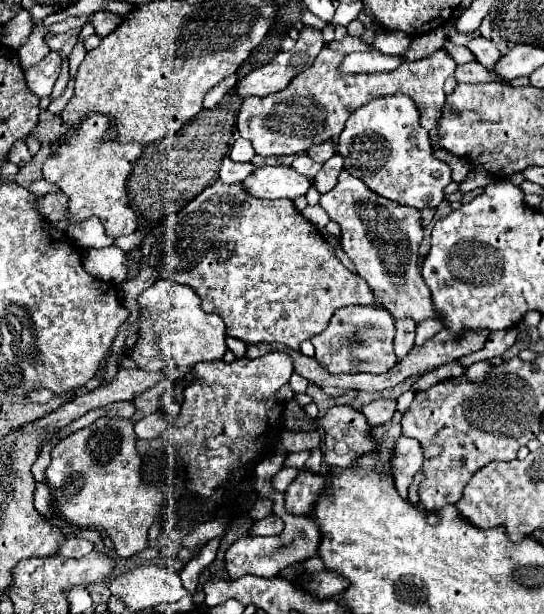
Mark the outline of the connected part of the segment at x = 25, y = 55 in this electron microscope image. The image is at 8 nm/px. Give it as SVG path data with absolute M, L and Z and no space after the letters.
M39 25L39 29L31 35L31 39L17 51L23 67L31 67L31 65L39 63L49 53L49 47L45 47L45 43L43 43L43 35L45 35L43 25Z

